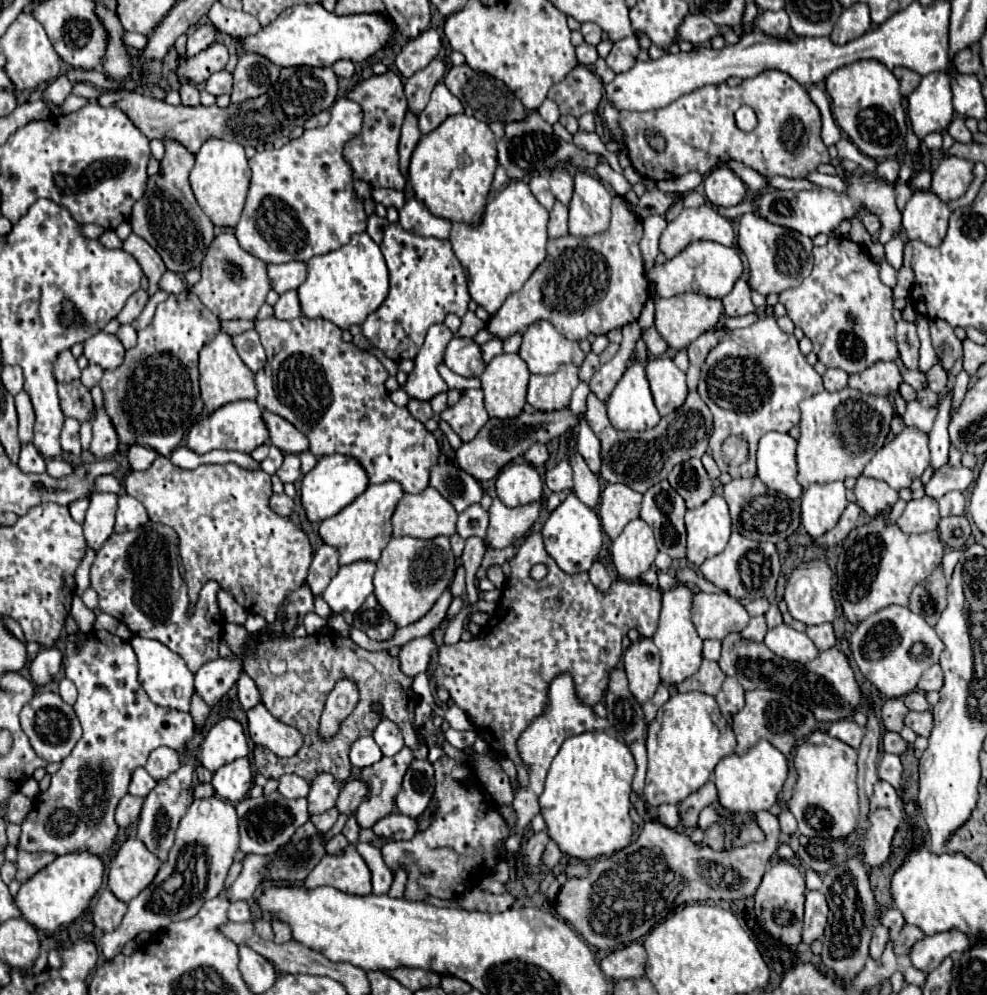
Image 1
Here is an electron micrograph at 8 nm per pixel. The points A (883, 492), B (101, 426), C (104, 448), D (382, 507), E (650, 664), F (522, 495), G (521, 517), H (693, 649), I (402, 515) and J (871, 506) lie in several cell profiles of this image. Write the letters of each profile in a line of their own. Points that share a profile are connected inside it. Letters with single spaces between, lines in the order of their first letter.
A J
B C
D
E
F
G
H
I

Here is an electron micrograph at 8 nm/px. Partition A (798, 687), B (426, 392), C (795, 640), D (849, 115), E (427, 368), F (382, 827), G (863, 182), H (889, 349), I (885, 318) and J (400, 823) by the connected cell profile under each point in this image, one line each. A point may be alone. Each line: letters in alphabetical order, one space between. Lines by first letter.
A
B E
C
D
F J
G
H I

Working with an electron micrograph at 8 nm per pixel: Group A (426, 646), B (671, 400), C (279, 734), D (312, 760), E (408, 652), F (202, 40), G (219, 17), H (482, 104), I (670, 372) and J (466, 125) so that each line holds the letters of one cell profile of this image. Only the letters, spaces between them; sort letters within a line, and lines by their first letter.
A E
B I
C
D
F
G
H
J

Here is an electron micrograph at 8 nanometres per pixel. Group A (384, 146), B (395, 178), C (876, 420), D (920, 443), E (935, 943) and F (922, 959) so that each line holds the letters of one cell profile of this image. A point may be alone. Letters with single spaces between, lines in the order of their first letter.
A B
C
D
E F

